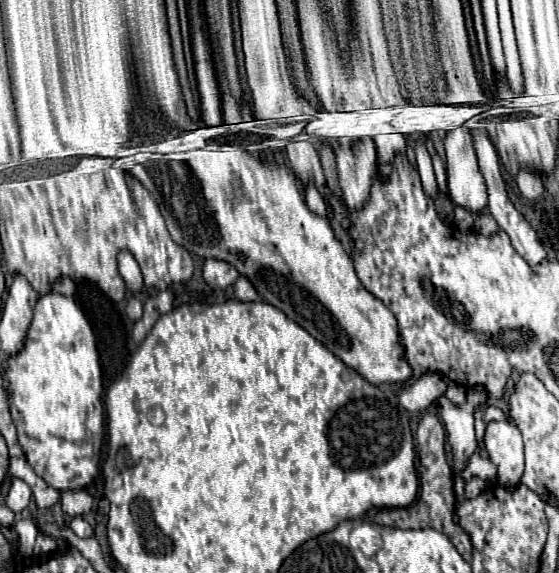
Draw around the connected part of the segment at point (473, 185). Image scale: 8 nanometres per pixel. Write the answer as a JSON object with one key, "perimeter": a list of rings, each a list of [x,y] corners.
{"perimeter":[[[464,125],[456,127],[446,135],[444,145],[450,199],[472,213],[482,213],[486,209],[486,181],[478,167],[470,129]]]}

